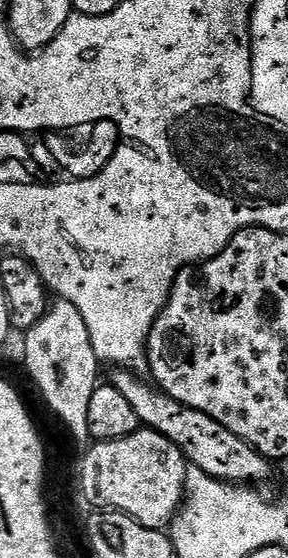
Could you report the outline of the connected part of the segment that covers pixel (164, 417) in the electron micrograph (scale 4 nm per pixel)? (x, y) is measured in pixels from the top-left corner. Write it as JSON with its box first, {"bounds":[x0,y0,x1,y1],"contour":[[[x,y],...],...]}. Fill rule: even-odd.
{"bounds":[110,369,272,485],"contour":[[[115,369],[110,373],[110,386],[115,387],[117,393],[129,400],[129,405],[133,413],[137,413],[140,424],[146,430],[161,433],[161,437],[173,441],[173,445],[181,449],[181,453],[194,470],[204,471],[209,477],[219,479],[223,483],[236,485],[260,485],[259,483],[270,477],[272,460],[266,459],[261,453],[257,453],[257,449],[241,441],[237,433],[229,433],[225,425],[217,425],[217,421],[213,421],[209,413],[201,413],[197,409],[181,405],[181,401],[169,397],[162,389],[156,389],[136,372]]]}

